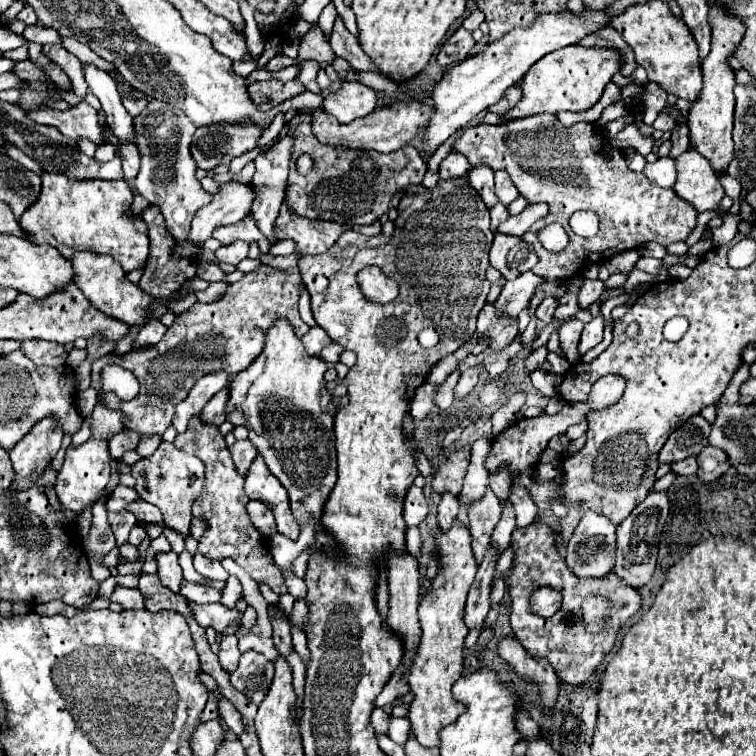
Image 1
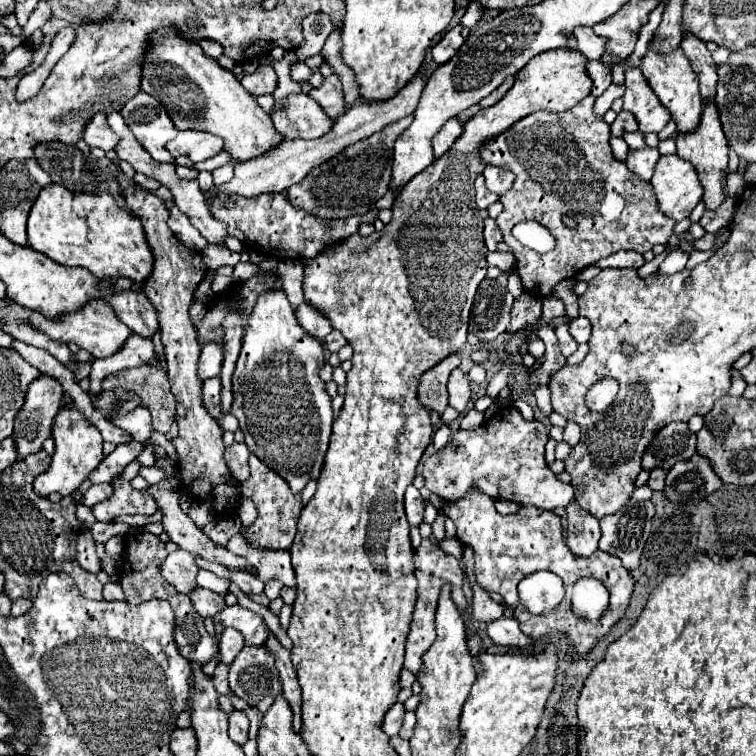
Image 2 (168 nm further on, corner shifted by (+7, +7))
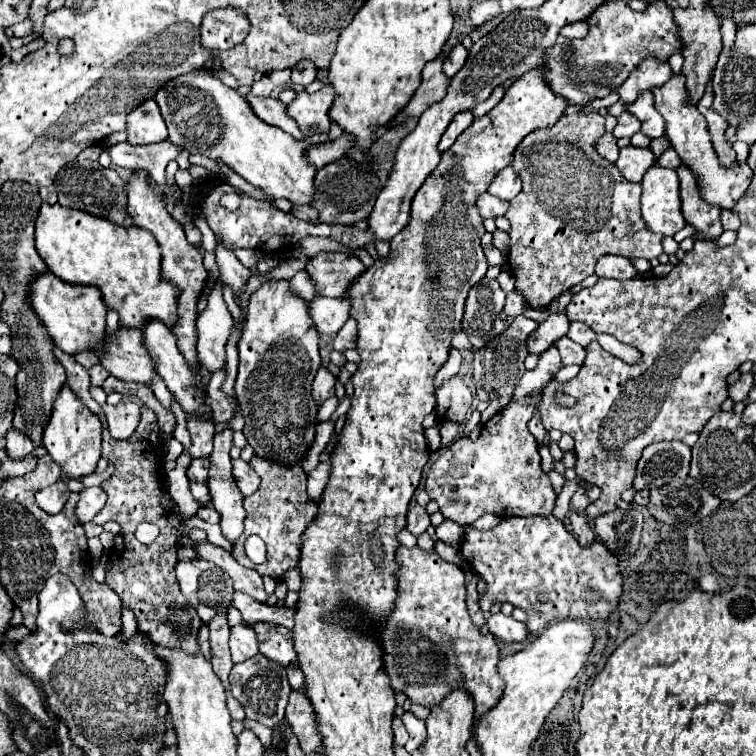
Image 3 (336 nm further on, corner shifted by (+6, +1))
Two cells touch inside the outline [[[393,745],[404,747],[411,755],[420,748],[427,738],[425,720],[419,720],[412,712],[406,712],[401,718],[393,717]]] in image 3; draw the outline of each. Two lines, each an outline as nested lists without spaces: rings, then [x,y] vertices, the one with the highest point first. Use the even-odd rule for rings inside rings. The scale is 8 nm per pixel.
[[[406,712],[401,717],[402,724],[409,738],[406,741],[404,749],[411,755],[417,748],[420,748],[427,738],[427,728],[425,720],[419,720],[412,712]]]
[[[395,716],[393,717],[392,730],[393,745],[404,747],[406,741],[408,741],[409,735],[406,733],[406,729],[404,729],[401,718]]]

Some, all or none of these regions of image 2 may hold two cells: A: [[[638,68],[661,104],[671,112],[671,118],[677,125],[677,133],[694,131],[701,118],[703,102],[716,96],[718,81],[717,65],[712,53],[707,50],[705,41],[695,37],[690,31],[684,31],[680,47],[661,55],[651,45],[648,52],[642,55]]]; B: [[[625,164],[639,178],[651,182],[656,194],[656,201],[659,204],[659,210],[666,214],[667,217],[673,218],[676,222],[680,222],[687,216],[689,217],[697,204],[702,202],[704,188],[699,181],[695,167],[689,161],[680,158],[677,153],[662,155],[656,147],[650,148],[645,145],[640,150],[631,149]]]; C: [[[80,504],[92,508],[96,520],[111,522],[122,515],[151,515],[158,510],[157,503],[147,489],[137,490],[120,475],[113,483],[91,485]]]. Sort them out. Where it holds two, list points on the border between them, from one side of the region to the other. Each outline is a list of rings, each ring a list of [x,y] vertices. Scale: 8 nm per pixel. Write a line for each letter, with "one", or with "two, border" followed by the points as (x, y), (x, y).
A: two, border (679, 47), (690, 63), (697, 79), (699, 93), (704, 100)
B: two, border (661, 154), (655, 163), (654, 173), (650, 177), (650, 181)
C: two, border (112, 483), (113, 491), (110, 496), (98, 501), (91, 507)

